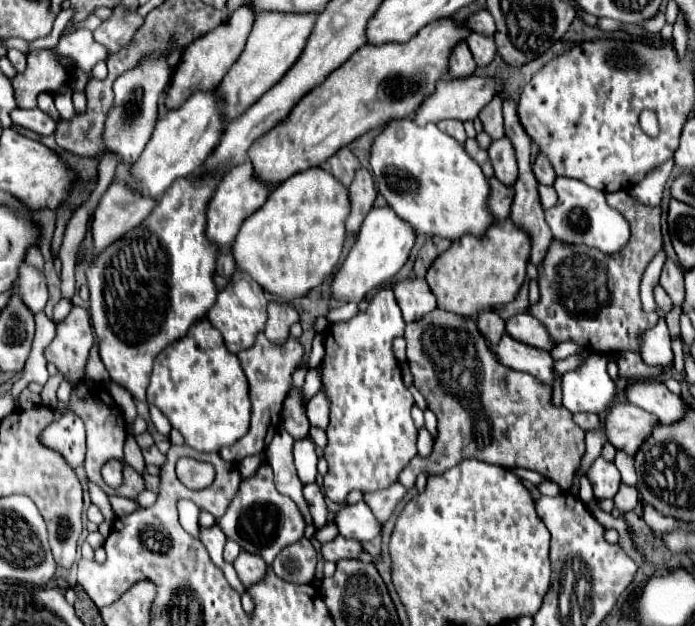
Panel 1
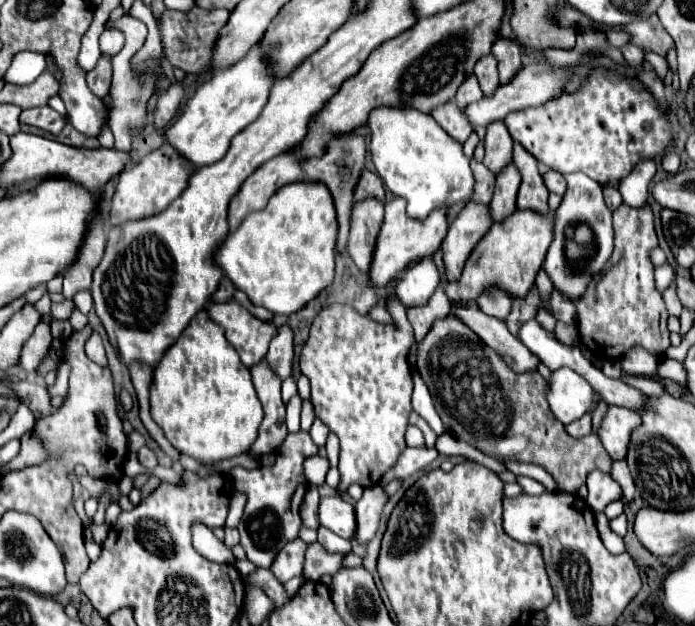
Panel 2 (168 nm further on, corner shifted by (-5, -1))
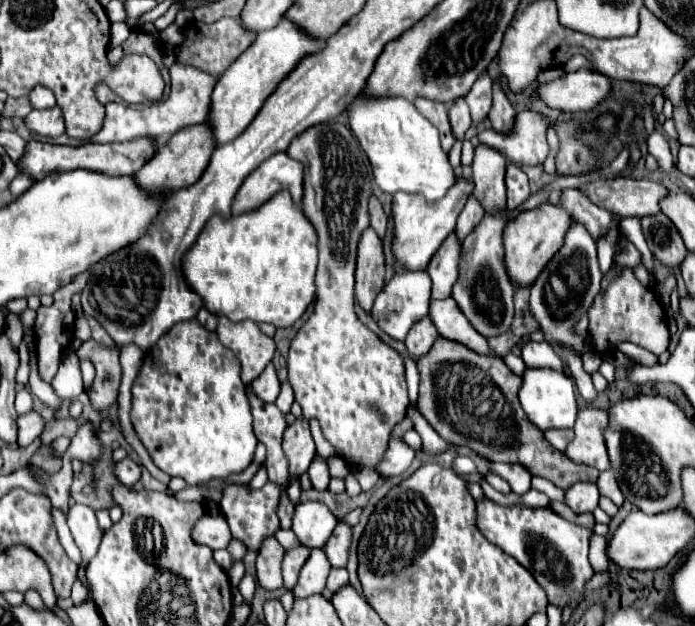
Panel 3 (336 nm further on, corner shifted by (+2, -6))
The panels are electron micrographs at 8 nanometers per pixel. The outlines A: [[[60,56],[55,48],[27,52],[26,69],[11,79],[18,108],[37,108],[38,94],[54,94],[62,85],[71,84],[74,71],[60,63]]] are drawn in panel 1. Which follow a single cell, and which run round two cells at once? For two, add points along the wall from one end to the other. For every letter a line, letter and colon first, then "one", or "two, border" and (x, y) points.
A: one

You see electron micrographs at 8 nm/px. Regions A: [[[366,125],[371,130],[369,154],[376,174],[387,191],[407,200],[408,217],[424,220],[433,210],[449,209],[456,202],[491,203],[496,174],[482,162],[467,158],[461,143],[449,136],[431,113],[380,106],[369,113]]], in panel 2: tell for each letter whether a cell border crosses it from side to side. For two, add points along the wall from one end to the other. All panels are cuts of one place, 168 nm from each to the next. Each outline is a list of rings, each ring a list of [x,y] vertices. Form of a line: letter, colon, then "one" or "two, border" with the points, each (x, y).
A: two, border (470, 159), (469, 165), (474, 179), (472, 200)

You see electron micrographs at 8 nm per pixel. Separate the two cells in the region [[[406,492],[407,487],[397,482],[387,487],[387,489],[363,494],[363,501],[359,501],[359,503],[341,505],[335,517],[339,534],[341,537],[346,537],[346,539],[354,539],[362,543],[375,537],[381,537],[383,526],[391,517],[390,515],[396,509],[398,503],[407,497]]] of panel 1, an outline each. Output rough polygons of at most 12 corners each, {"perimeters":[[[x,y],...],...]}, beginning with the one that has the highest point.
{"perimeters":[[[397,482],[363,494],[363,501],[385,525],[407,487]],[[365,501],[341,505],[335,524],[341,537],[362,543],[381,537]]]}

